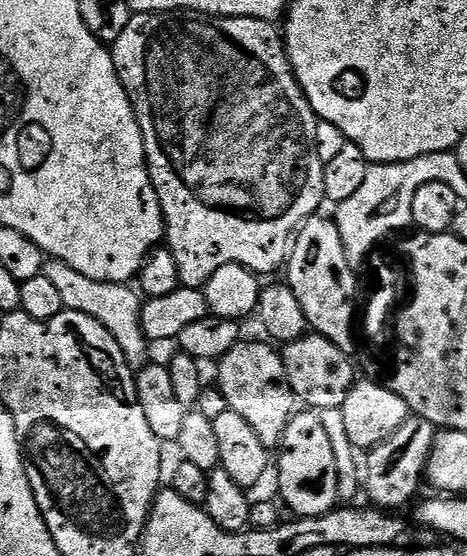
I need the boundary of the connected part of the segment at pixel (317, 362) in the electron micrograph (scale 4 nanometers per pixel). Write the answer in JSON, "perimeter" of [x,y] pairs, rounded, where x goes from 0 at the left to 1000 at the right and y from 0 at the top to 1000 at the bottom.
{"perimeter":[[[675,597],[653,599],[640,613],[615,617],[604,629],[604,649],[617,673],[617,687],[625,692],[625,707],[670,739],[726,739],[741,727],[743,709],[752,705],[758,689],[745,642],[739,631]]]}

